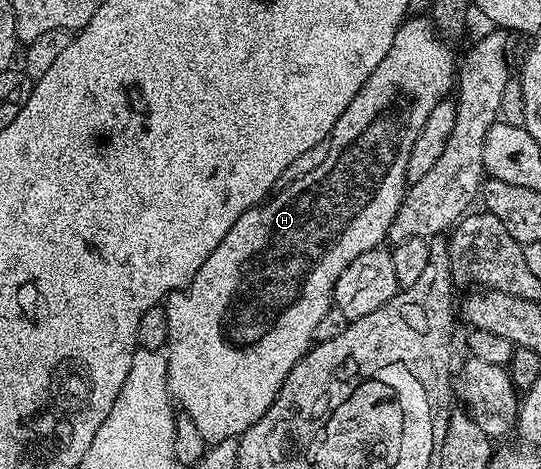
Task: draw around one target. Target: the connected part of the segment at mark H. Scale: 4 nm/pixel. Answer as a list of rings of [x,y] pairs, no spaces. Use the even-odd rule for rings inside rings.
[[[408,18],[404,20],[397,34],[393,34],[393,46],[389,46],[389,54],[381,58],[377,70],[369,74],[365,86],[357,90],[357,98],[353,98],[353,102],[345,106],[345,114],[341,114],[337,126],[331,131],[325,162],[321,162],[317,170],[305,174],[305,178],[297,178],[297,182],[282,185],[278,191],[268,196],[256,208],[245,210],[245,214],[241,214],[241,218],[233,222],[229,234],[221,238],[217,250],[213,250],[213,254],[205,258],[201,270],[197,270],[197,274],[188,282],[187,287],[172,292],[167,297],[165,301],[168,314],[168,338],[165,347],[167,385],[171,391],[172,401],[181,409],[182,415],[193,418],[193,426],[201,430],[201,434],[208,442],[233,440],[242,436],[245,430],[249,430],[263,417],[265,410],[269,410],[269,406],[273,406],[273,402],[279,397],[279,391],[289,370],[293,370],[293,366],[297,366],[301,357],[313,347],[317,322],[321,322],[321,318],[325,318],[325,314],[333,307],[335,283],[337,278],[341,278],[341,270],[345,270],[345,266],[349,266],[353,258],[361,258],[361,254],[380,247],[384,243],[383,239],[385,241],[388,239],[391,223],[393,218],[397,218],[397,210],[403,201],[403,193],[408,187],[409,150],[413,150],[413,142],[417,142],[417,134],[421,134],[421,126],[425,126],[425,118],[429,118],[429,110],[433,110],[433,106],[437,106],[439,101],[452,91],[457,80],[457,56],[451,53],[451,48],[452,45],[439,35],[430,19]]]

